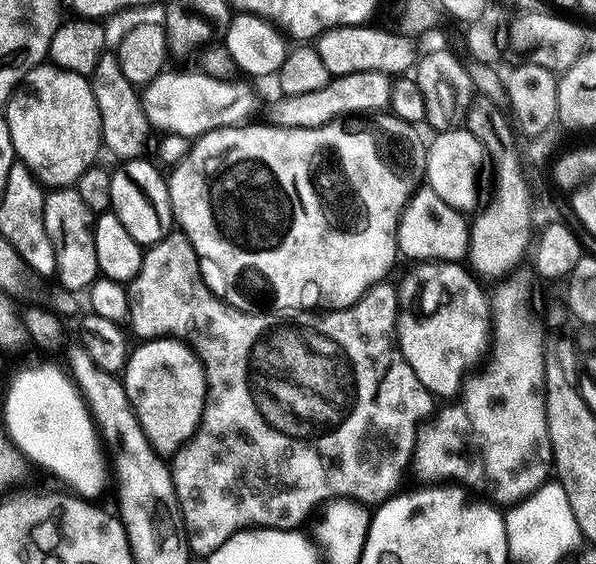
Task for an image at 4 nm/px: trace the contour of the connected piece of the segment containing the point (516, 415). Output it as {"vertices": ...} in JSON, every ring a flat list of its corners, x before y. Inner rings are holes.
{"vertices":[[513,272,507,279,500,279,495,282,496,290,490,293,490,321,494,326,494,345,496,341,496,350,492,353,492,358,488,362,483,362,484,370,481,373,476,373,467,378,462,385,462,397,464,395,464,421,460,421,456,425,456,430,449,435,447,433,448,425,444,421,436,421,433,425,425,424,422,432,419,434,416,448,414,450,415,456,419,459,413,460,410,465,411,472,416,472,417,482,420,483,455,483,465,490,473,491,477,489,477,494,483,495,489,502,495,503,500,507,511,507,518,501,530,496,538,486,544,484,549,480,550,474,553,472,552,460,552,443,550,435,547,431,547,399,544,395,544,361,543,361,543,337,545,330,542,328,541,322,538,320,538,313,532,310,532,281,533,278,527,277,524,273]]}

